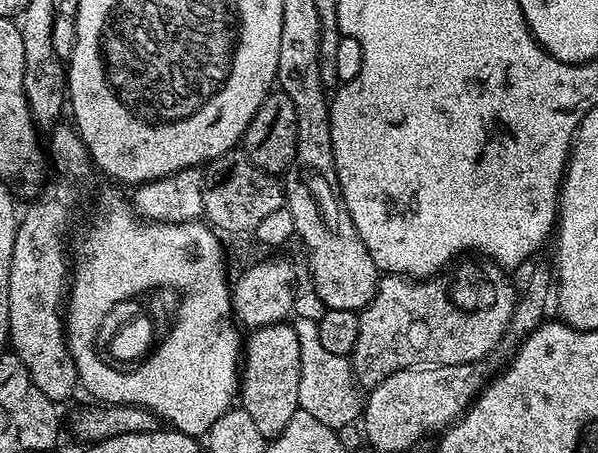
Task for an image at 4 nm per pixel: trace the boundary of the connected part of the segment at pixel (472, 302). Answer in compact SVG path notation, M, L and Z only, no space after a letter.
M465 261L454 262L444 273L432 277L385 273L378 278L375 297L359 312L359 341L355 341L351 356L353 378L362 388L372 389L391 377L391 373L408 367L479 363L500 348L517 304L518 288L513 288L512 281L505 276L508 274L492 261L461 262Z

